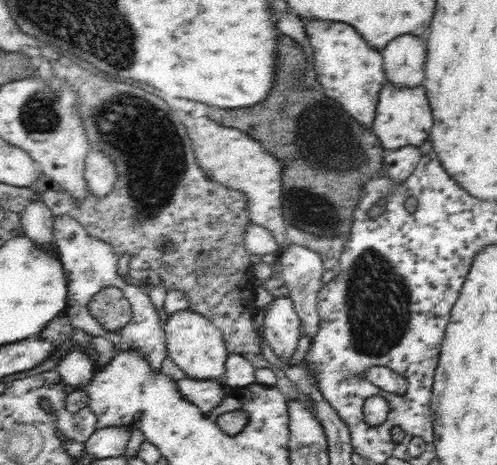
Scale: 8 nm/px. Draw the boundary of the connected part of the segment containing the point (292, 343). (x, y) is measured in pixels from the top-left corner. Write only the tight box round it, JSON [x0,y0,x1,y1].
[262,294,302,358]

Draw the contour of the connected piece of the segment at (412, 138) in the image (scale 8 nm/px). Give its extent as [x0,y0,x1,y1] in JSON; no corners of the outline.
[371,79,432,149]

